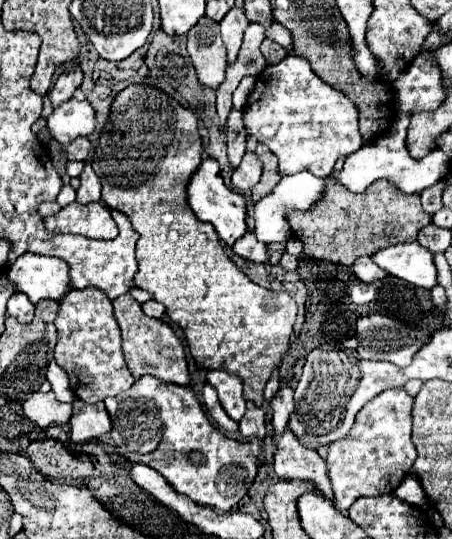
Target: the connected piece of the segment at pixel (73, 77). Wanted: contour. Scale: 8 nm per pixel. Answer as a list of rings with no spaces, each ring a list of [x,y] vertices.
[[[80,65],[78,67],[72,67],[70,71],[66,71],[66,73],[62,73],[60,77],[58,77],[58,81],[56,81],[56,85],[54,85],[54,89],[48,93],[48,97],[50,97],[50,101],[52,101],[52,107],[58,107],[60,103],[64,103],[64,101],[68,101],[72,95],[74,95],[74,91],[80,87],[80,83],[82,83],[82,69],[80,69]]]

